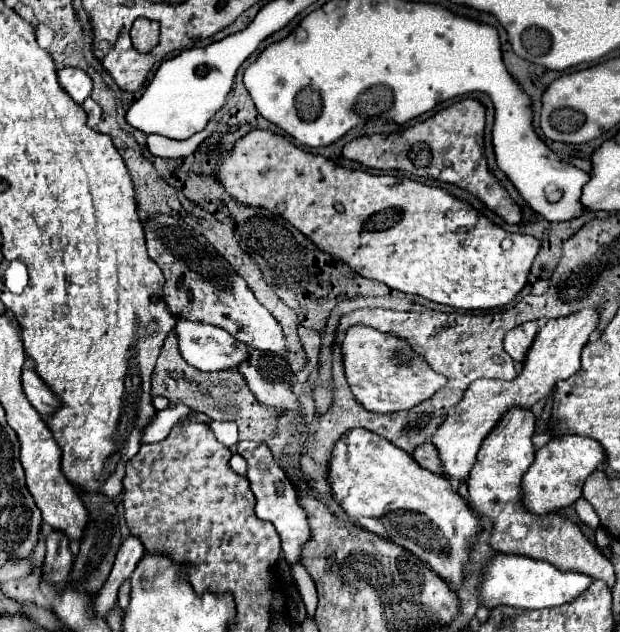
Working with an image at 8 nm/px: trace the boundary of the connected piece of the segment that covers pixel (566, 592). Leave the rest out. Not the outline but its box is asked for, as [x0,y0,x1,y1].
[480,553,594,609]

